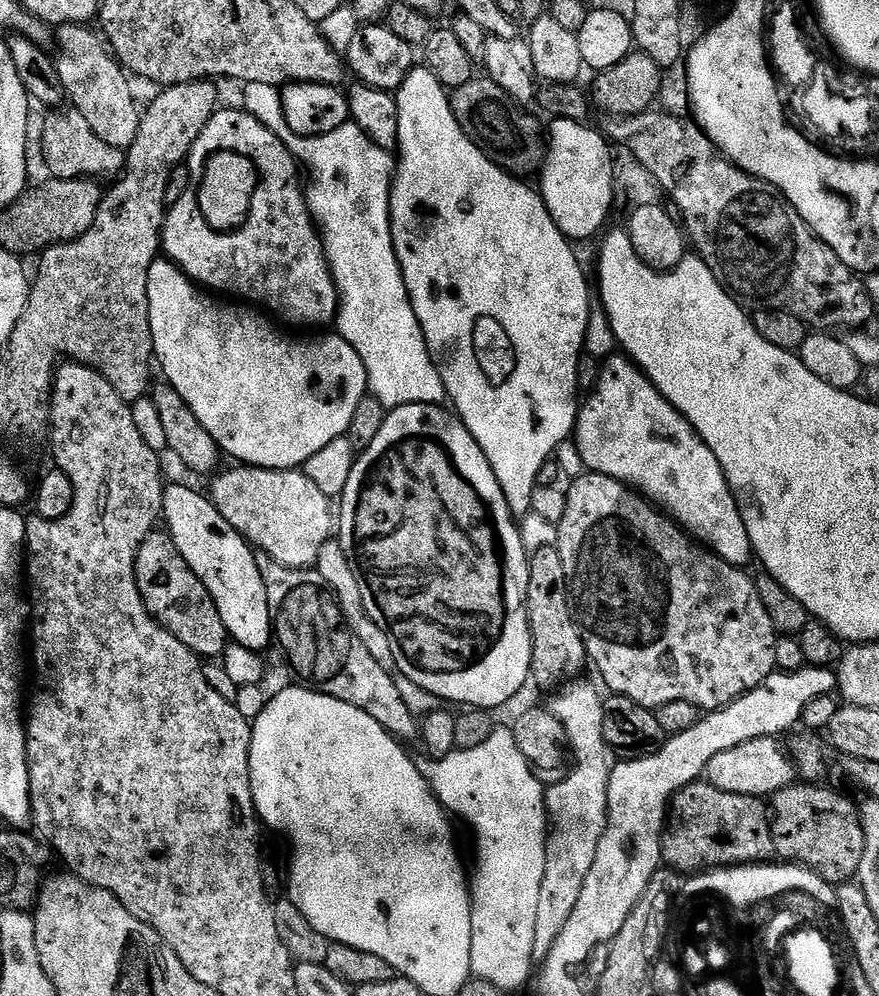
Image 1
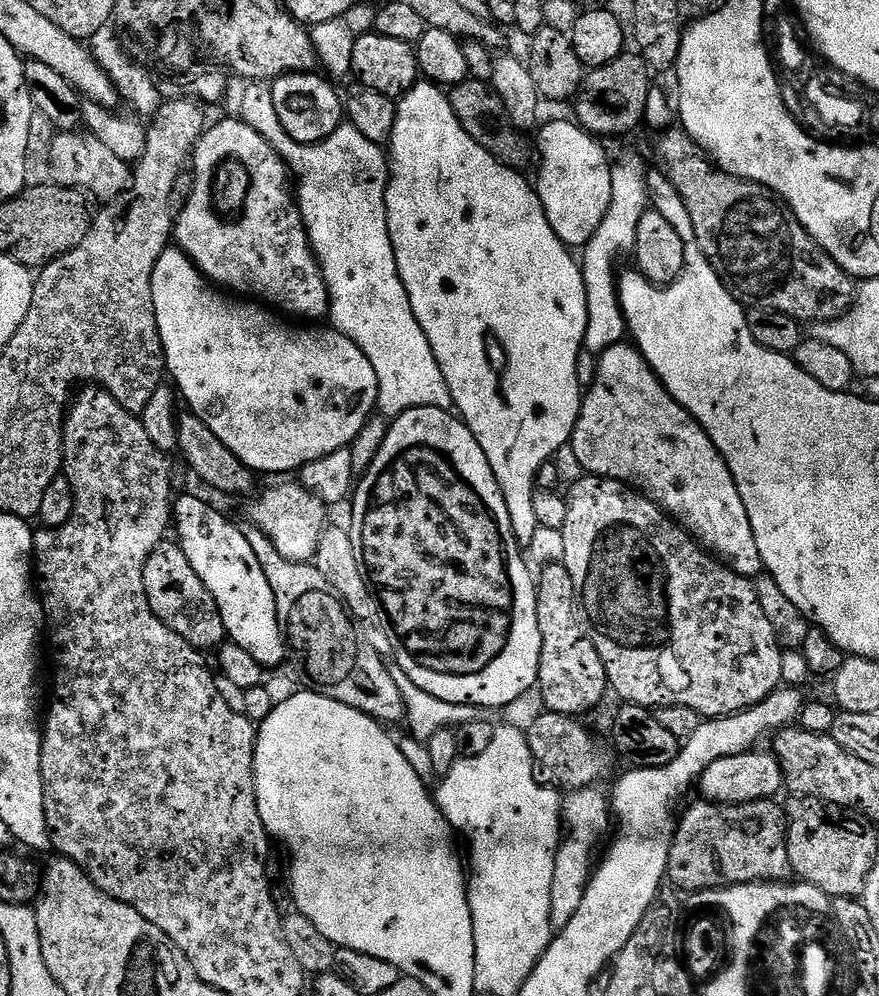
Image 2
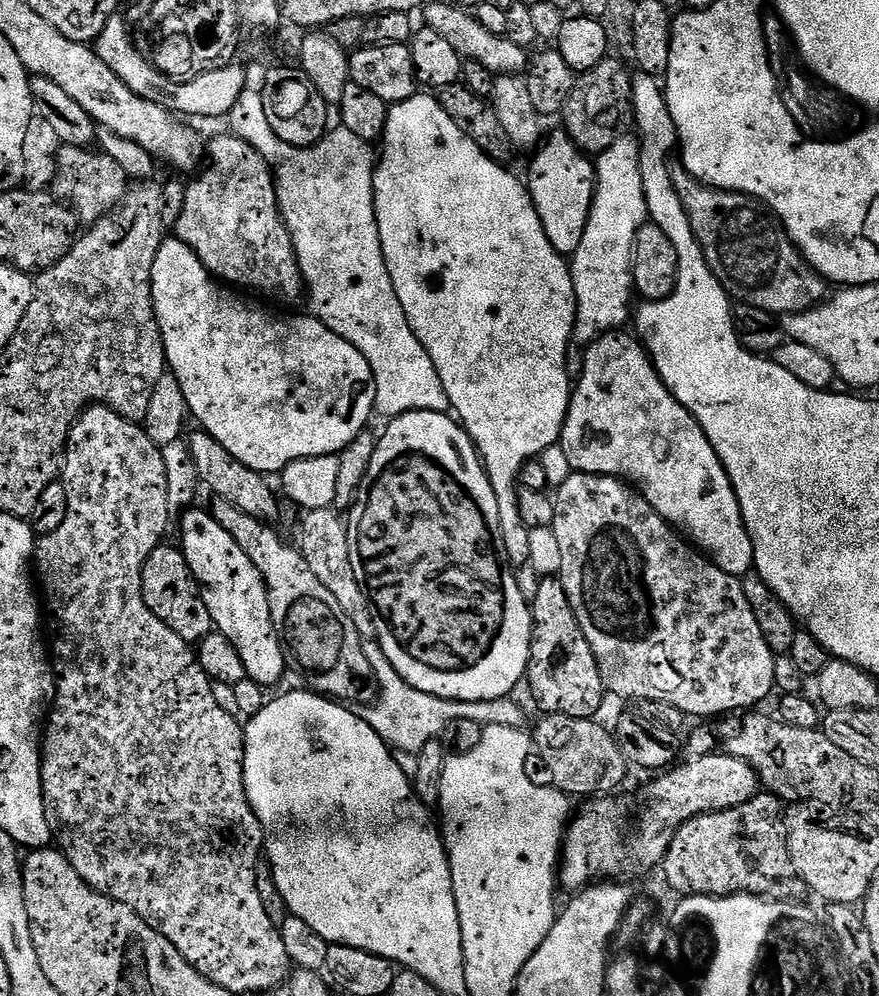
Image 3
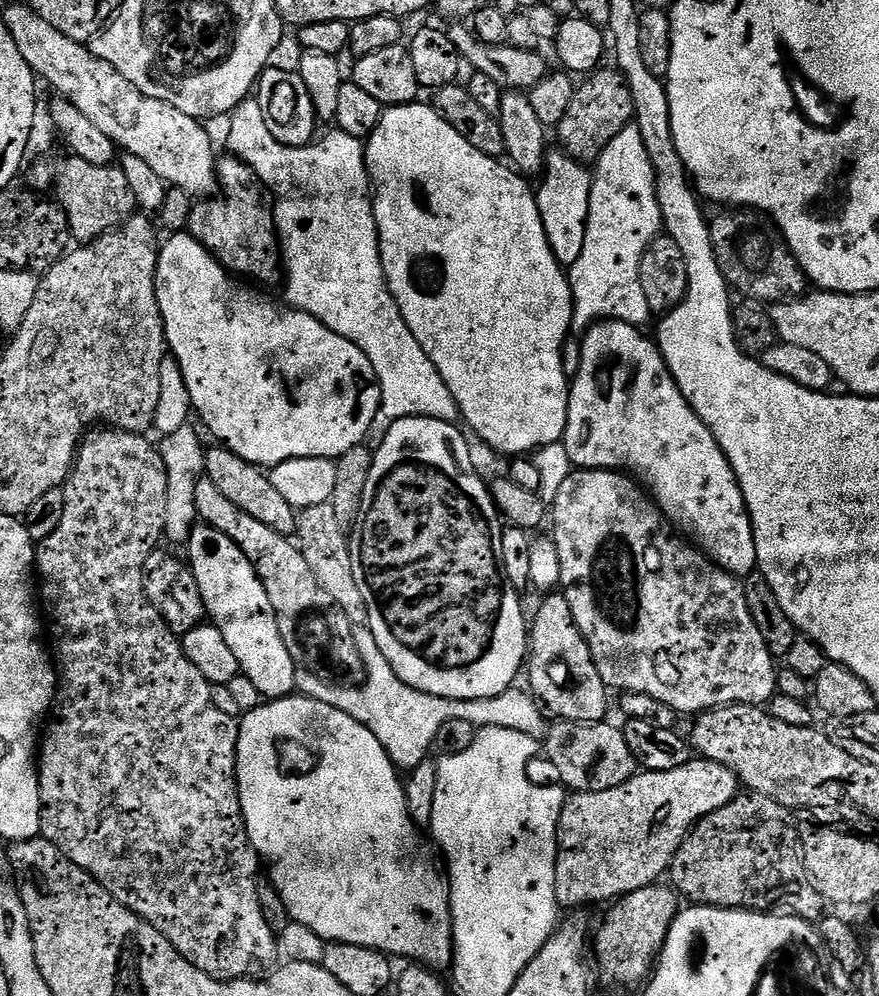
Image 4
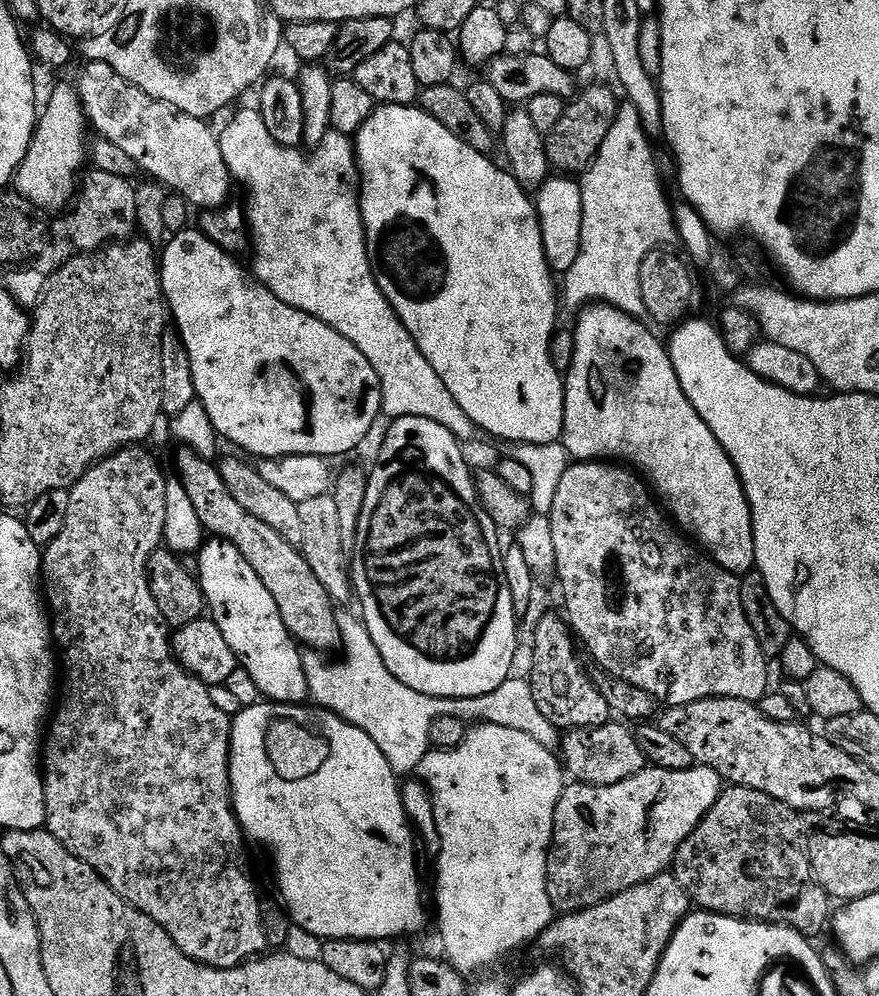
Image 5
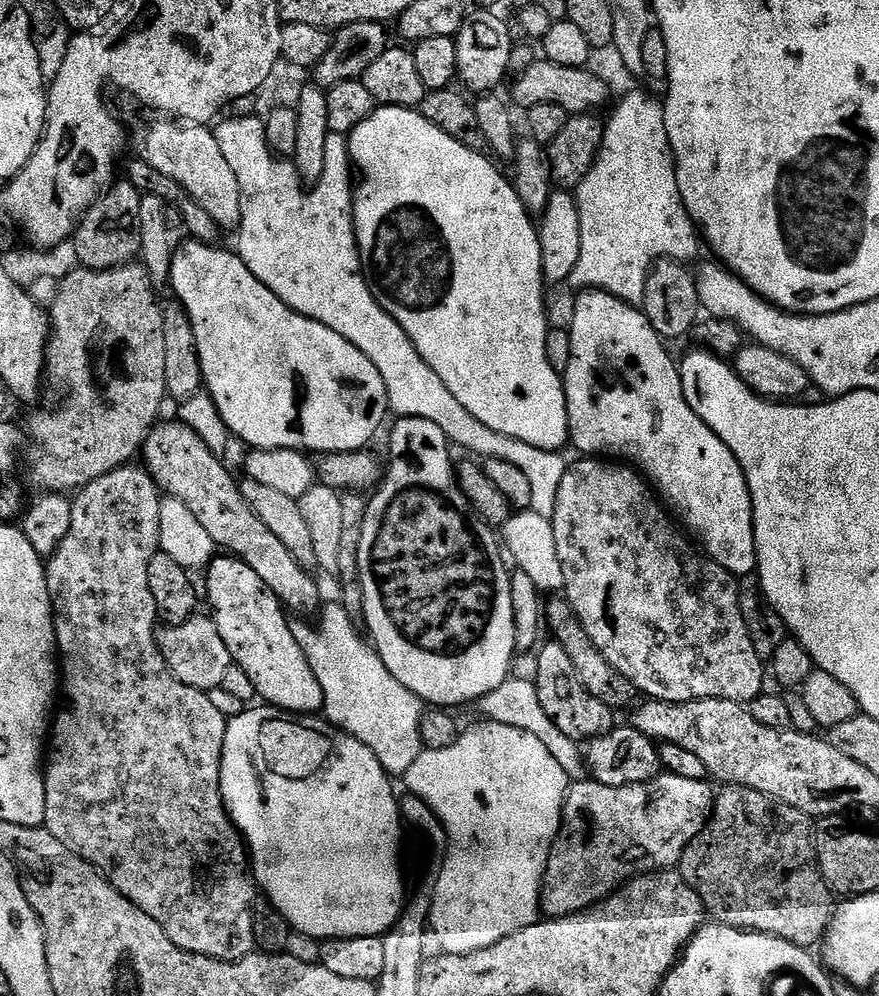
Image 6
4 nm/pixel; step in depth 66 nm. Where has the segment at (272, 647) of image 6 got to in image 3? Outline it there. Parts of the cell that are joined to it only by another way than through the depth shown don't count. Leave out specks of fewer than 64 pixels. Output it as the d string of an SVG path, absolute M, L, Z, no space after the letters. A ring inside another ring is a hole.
M193 506L183 513L182 519L178 544L204 591L213 625L238 650L247 679L261 686L278 683L284 676L286 648L272 620L268 588L262 574L211 511L204 509L203 512L200 506Z

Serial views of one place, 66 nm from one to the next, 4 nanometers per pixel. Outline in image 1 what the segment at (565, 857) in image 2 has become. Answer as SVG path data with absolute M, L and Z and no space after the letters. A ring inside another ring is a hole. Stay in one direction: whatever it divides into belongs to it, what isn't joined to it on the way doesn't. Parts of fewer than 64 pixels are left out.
M584 678L565 683L568 685L546 704L564 728L566 744L576 765L557 784L549 783L544 794L544 805L548 807L548 844L546 872L542 878L542 894L538 894L538 918L534 925L532 959L536 962L543 962L550 954L558 934L562 934L562 926L566 926L570 914L574 914L578 894L582 894L582 882L586 882L586 874L590 874L590 866L594 866L594 854L608 821L610 752L604 742L604 702L594 685L580 679Z

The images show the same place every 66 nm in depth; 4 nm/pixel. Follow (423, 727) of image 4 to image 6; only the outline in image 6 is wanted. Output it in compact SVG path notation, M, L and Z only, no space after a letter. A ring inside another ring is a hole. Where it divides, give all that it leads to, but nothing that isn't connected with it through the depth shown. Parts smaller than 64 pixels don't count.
M335 603L323 605L317 628L298 622L292 624L294 638L306 654L310 670L314 670L318 686L322 686L323 719L333 728L365 744L374 758L382 762L389 777L403 778L422 751L422 702L410 690L406 690L406 686L402 686L402 682L398 682L390 670L386 670L375 647L365 639L358 625L350 622L350 614L346 614L343 603ZM510 678L506 682L502 682L502 686L498 686L498 690L490 690L490 694L486 694L480 699L478 708L484 715L481 717L485 721L502 726L514 726L518 730L526 730L530 734L534 734L534 738L538 738L538 742L542 742L542 746L546 746L546 750L550 750L550 754L554 754L558 766L562 766L562 770L566 770L569 781L580 782L585 779L586 760L582 755L581 745L577 741L566 738L566 734L562 734L562 730L558 730L558 726L554 726L554 722L550 722L546 710L542 710L542 702L538 702L538 690L531 679Z

